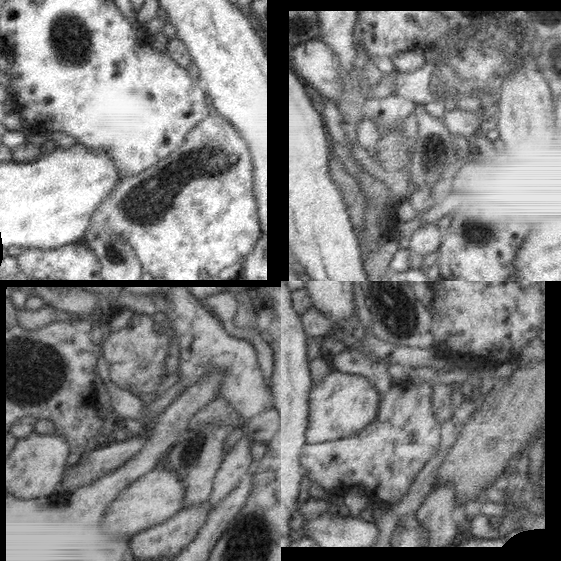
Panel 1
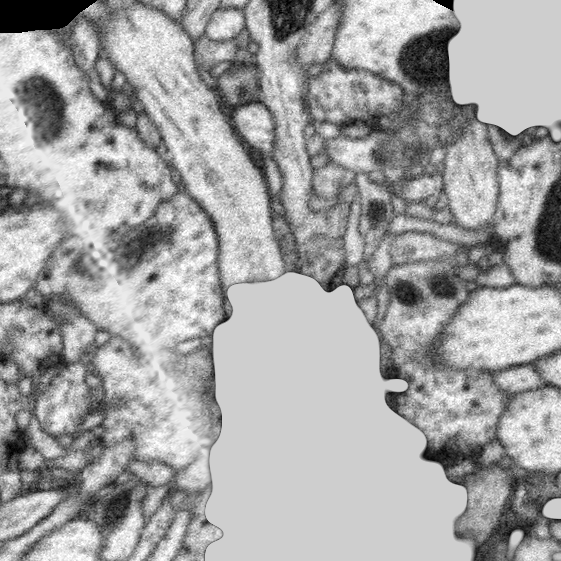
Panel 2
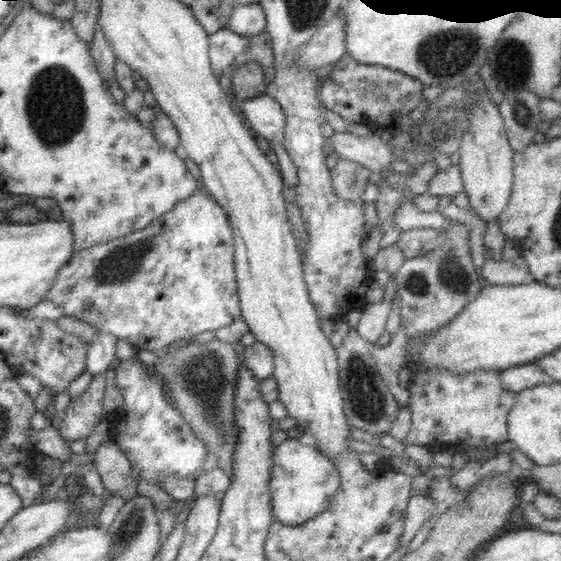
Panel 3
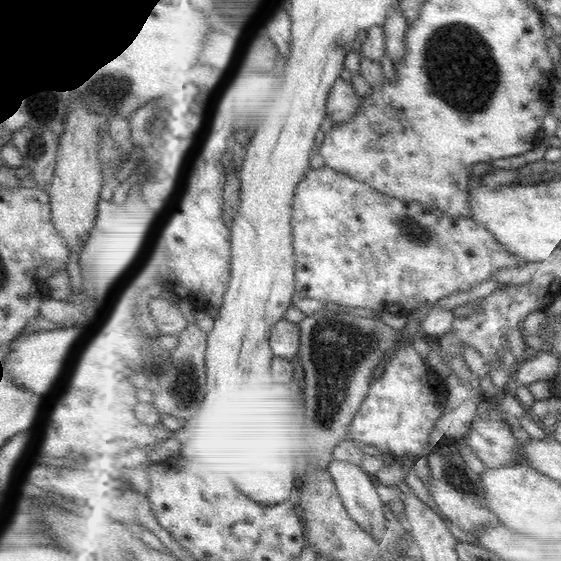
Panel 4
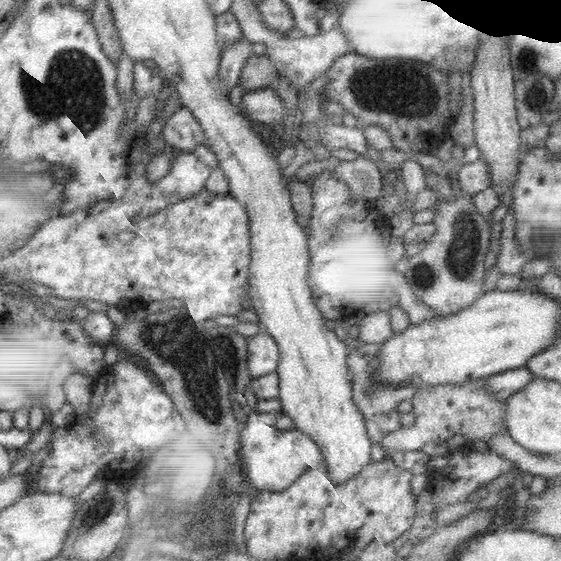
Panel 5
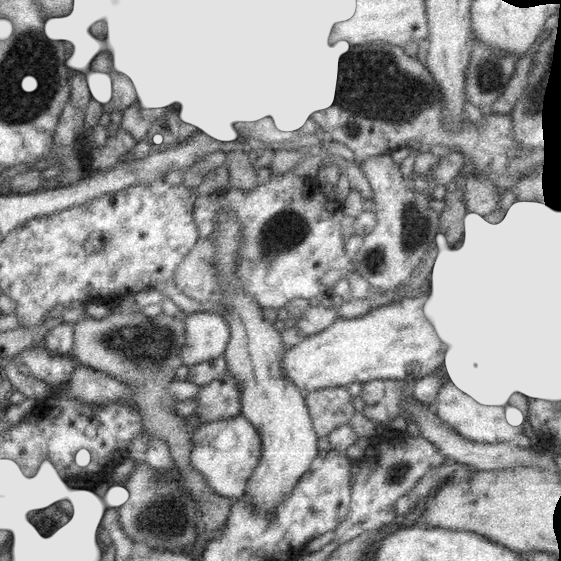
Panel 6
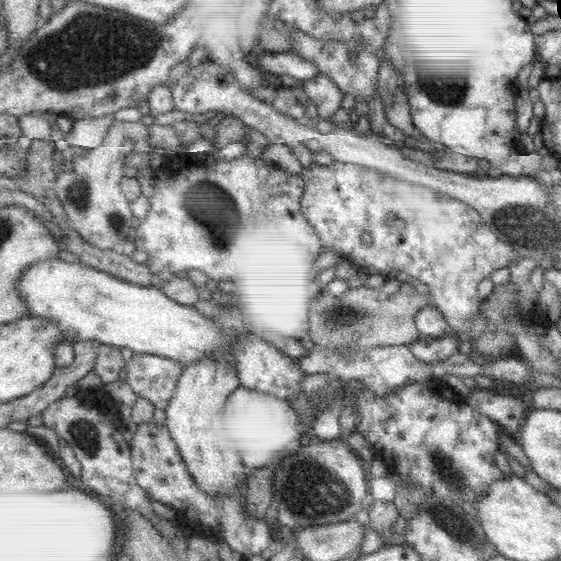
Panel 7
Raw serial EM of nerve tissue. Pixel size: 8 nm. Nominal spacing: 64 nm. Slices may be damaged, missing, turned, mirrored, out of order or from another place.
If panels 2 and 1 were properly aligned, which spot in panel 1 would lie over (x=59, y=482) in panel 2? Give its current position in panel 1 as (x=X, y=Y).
(x=131, y=433)

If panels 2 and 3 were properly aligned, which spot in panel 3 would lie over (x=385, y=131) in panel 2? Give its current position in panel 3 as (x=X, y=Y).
(x=400, y=127)

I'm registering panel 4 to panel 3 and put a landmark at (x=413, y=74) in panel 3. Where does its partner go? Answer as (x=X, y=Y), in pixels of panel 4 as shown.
(x=140, y=107)

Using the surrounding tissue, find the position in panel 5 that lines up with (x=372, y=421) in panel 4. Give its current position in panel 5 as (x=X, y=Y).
(x=164, y=418)

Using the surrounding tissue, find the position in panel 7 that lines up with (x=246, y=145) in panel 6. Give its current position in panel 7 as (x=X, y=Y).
(x=218, y=116)

